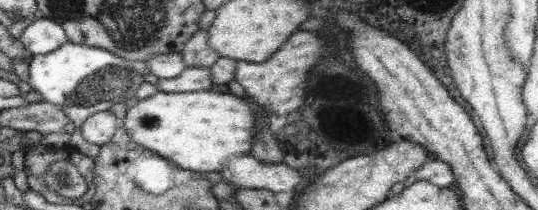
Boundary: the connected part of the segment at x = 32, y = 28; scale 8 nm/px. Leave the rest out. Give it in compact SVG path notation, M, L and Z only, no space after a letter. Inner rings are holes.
M37 16L22 30L18 40L31 56L50 53L67 42L62 27L41 16Z

